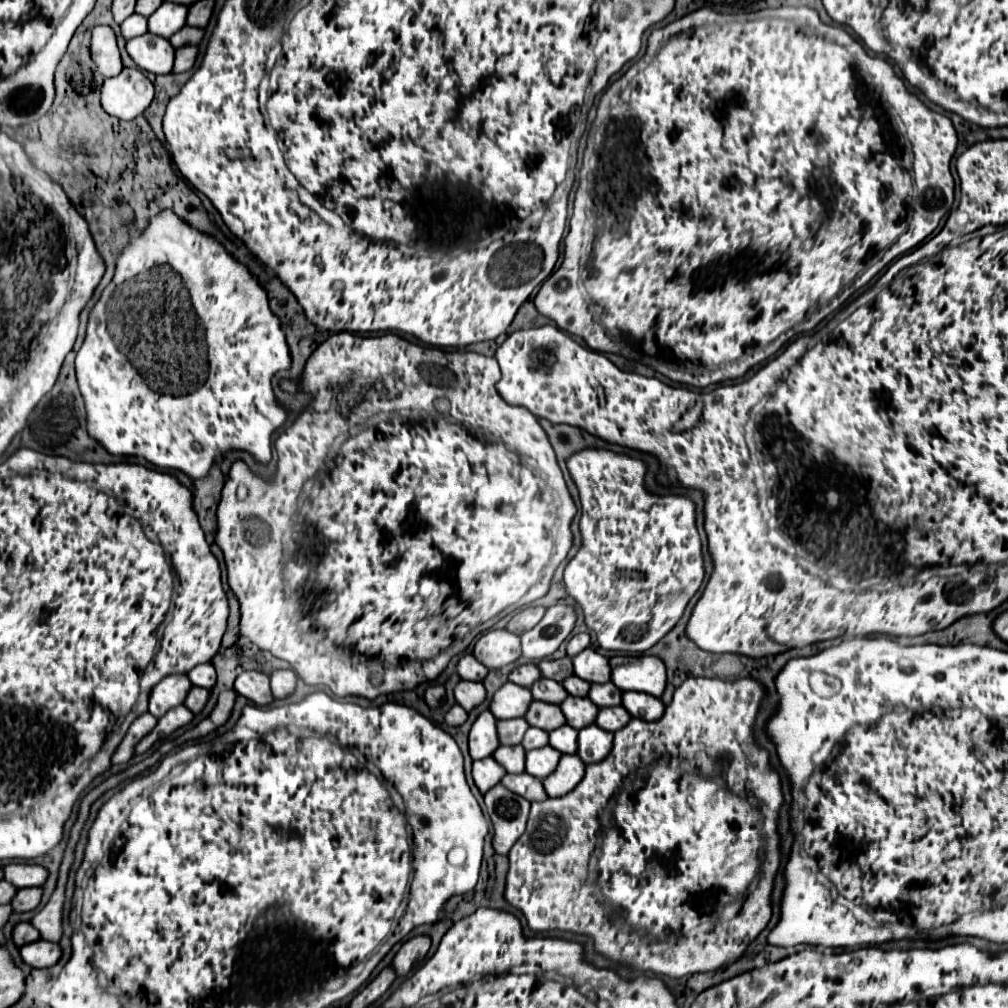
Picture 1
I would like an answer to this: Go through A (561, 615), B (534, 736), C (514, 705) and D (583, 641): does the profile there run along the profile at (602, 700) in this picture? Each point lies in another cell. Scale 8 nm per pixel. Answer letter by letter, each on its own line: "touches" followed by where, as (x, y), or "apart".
A: apart
B: apart
C: apart
D: apart

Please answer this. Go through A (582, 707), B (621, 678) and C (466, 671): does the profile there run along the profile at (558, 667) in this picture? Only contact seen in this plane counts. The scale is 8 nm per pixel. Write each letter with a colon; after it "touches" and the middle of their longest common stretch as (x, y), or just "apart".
A: apart
B: apart
C: apart

